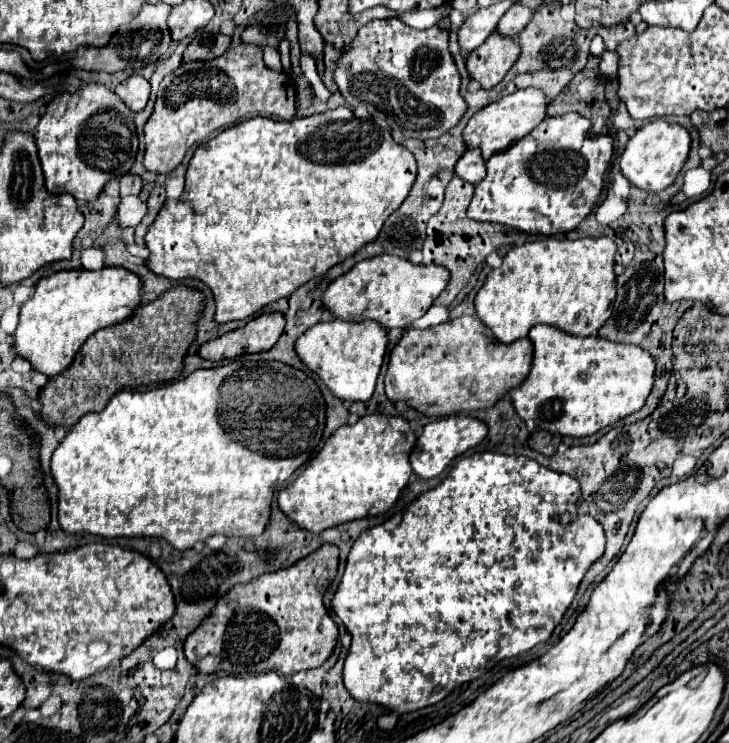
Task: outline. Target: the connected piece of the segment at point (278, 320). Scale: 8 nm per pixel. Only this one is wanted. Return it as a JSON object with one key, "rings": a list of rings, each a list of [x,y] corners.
{"rings":[[[280,312],[262,314],[232,332],[204,342],[198,348],[198,356],[212,362],[224,362],[248,352],[264,352],[278,342],[284,332],[284,322]]]}

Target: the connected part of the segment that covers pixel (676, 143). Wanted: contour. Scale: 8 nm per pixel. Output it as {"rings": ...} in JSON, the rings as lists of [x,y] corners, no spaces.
{"rings":[[[662,118],[646,122],[626,144],[620,156],[620,170],[626,180],[646,192],[660,192],[668,188],[682,170],[690,152],[690,134],[680,124],[670,124]]]}

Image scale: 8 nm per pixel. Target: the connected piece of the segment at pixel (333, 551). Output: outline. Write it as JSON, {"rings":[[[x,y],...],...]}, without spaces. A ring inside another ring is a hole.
{"rings":[[[324,544],[320,550],[298,560],[294,566],[262,574],[248,584],[236,584],[228,594],[224,594],[212,614],[202,620],[202,624],[184,640],[184,656],[196,666],[198,672],[222,672],[228,670],[232,676],[256,676],[274,670],[282,676],[296,674],[300,670],[318,668],[334,650],[338,640],[338,626],[330,618],[324,606],[324,594],[334,582],[338,572],[338,548],[334,544]]]}

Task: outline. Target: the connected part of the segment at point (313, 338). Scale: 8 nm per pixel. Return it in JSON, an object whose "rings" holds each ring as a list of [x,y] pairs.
{"rings":[[[330,320],[308,328],[308,332],[296,340],[296,354],[336,398],[366,402],[374,392],[386,354],[386,344],[386,328],[376,322],[368,320],[362,324],[350,324],[342,320]]]}

